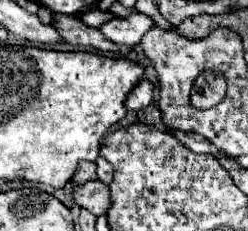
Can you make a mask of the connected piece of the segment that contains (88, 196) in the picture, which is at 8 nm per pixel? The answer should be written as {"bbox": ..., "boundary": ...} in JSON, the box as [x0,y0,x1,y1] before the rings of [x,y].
{"bbox":[74,181,110,215],"boundary":[[[92,181],[74,189],[74,199],[80,207],[88,209],[94,215],[106,215],[110,209],[110,187],[102,181]]]}

